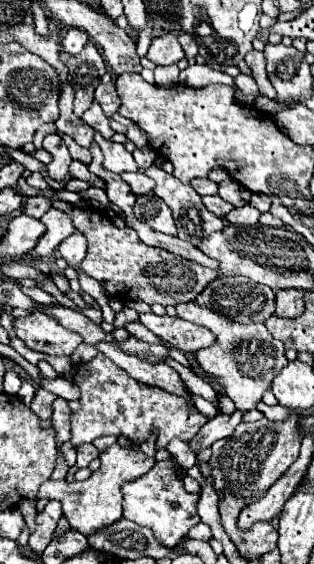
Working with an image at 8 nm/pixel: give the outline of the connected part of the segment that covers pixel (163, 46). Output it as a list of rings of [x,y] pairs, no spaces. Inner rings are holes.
[[[171,33],[153,39],[147,51],[147,59],[153,61],[155,65],[173,65],[173,63],[179,63],[183,57],[185,57],[185,51],[181,49],[177,37]]]

